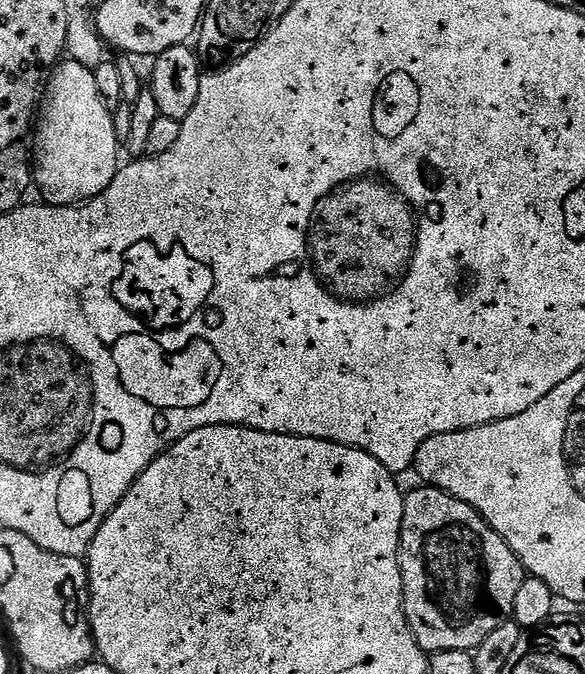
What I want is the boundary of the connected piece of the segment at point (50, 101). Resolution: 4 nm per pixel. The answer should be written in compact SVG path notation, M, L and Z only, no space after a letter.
M65 59L56 65L42 92L38 119L34 124L34 184L45 201L57 206L75 206L92 200L114 182L122 167L122 141L115 134L112 121L113 109L98 94L93 69L80 65L76 60Z

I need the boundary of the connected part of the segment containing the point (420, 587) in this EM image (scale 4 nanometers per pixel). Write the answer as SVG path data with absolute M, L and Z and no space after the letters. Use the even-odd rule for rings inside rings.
M419 486L404 497L398 562L404 587L404 613L410 630L425 653L438 650L472 652L498 626L510 620L514 598L526 575L522 562L510 546L466 502L437 488Z

